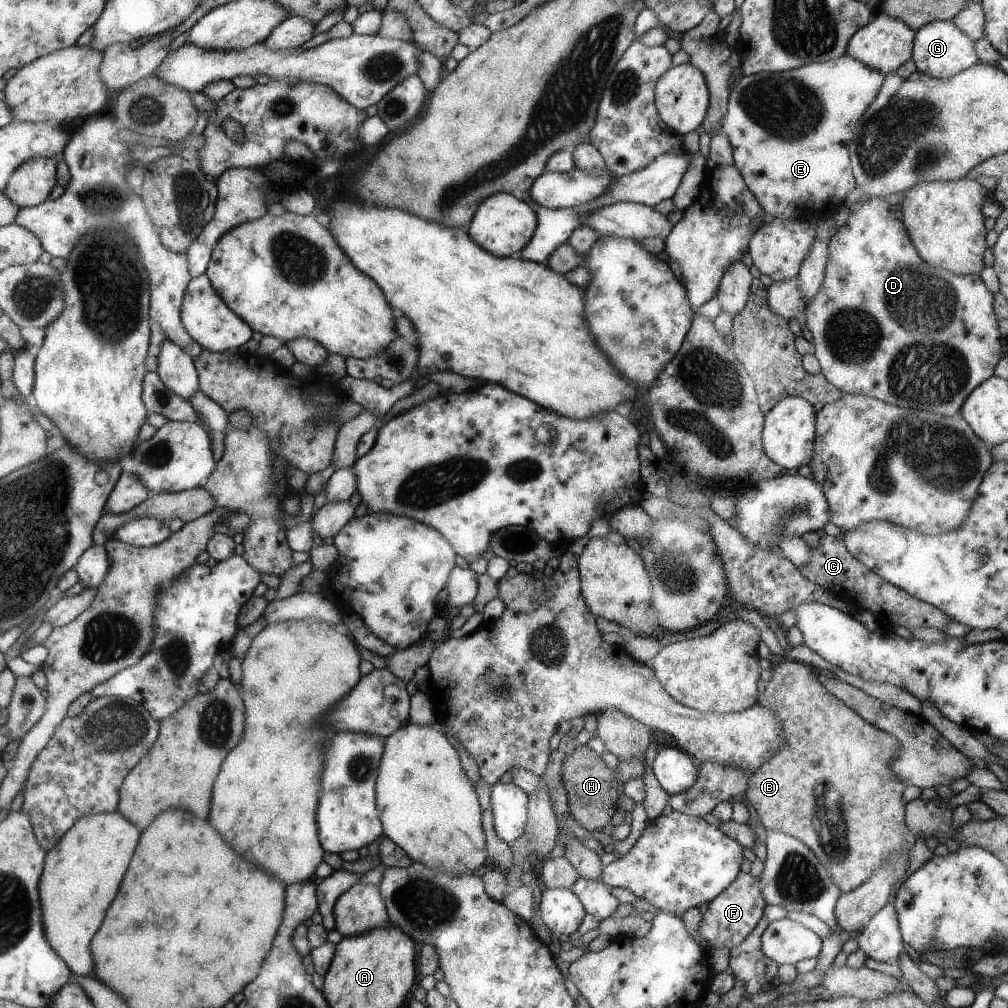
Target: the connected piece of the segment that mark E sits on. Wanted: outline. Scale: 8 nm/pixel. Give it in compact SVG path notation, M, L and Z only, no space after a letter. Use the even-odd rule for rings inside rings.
M841 55L832 61L820 63L809 63L800 67L781 72L767 73L761 71L743 77L728 92L728 110L724 114L724 132L727 135L729 144L732 148L732 165L740 171L741 178L745 181L745 186L754 194L756 201L761 205L767 217L775 219L792 219L797 216L805 216L809 206L817 206L814 212L819 213L830 209L833 211L839 204L843 204L843 196L855 188L852 175L852 164L850 162L849 142L854 136L854 127L863 116L865 109L880 92L880 86L884 82L884 76L878 70L865 66L860 60L851 58L849 55Z

